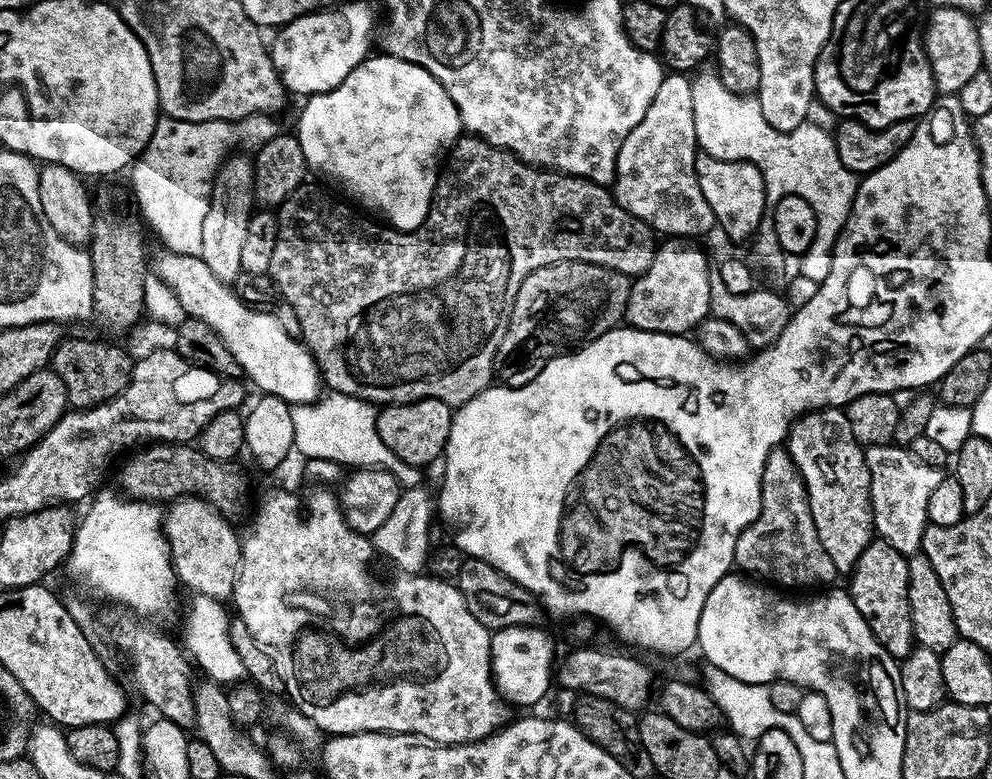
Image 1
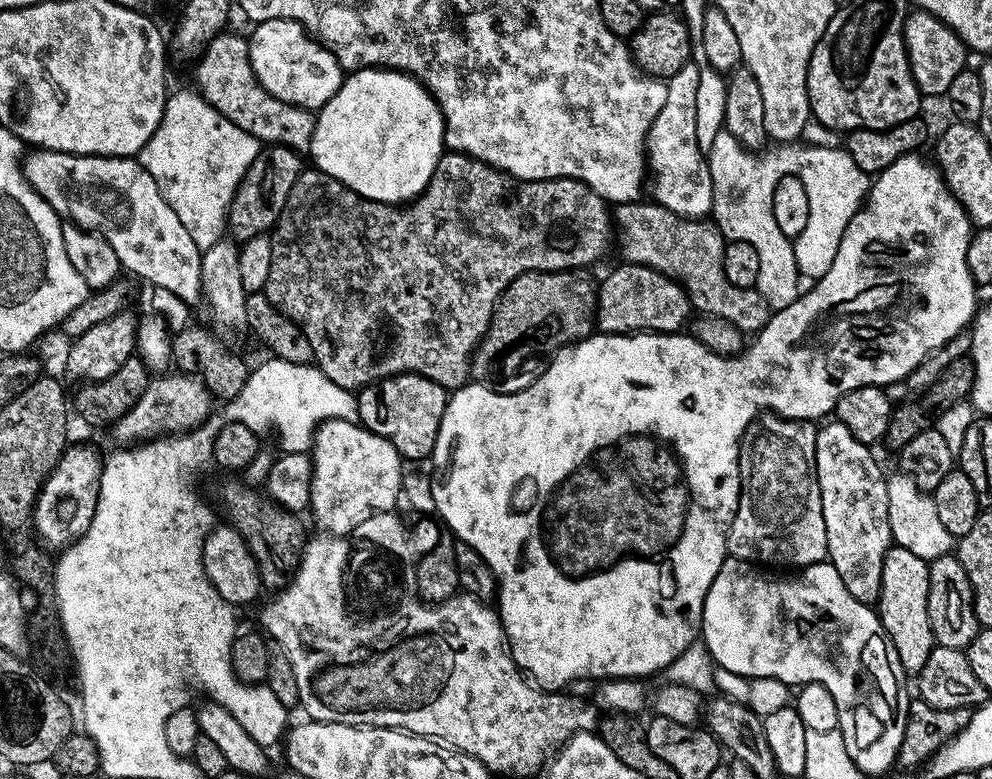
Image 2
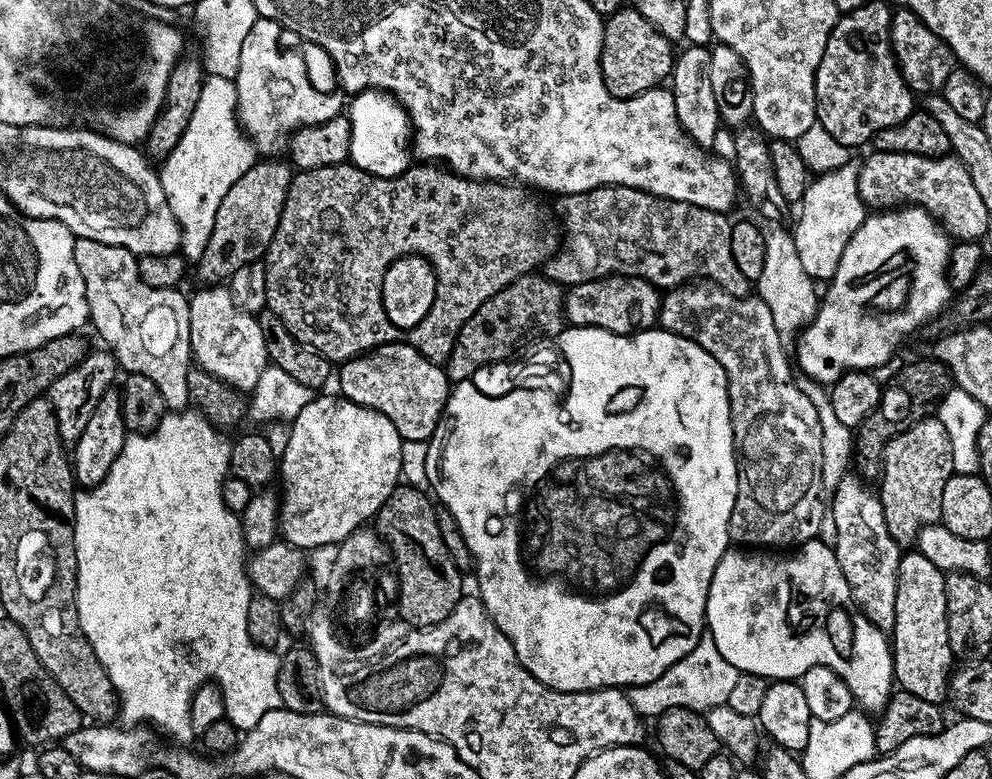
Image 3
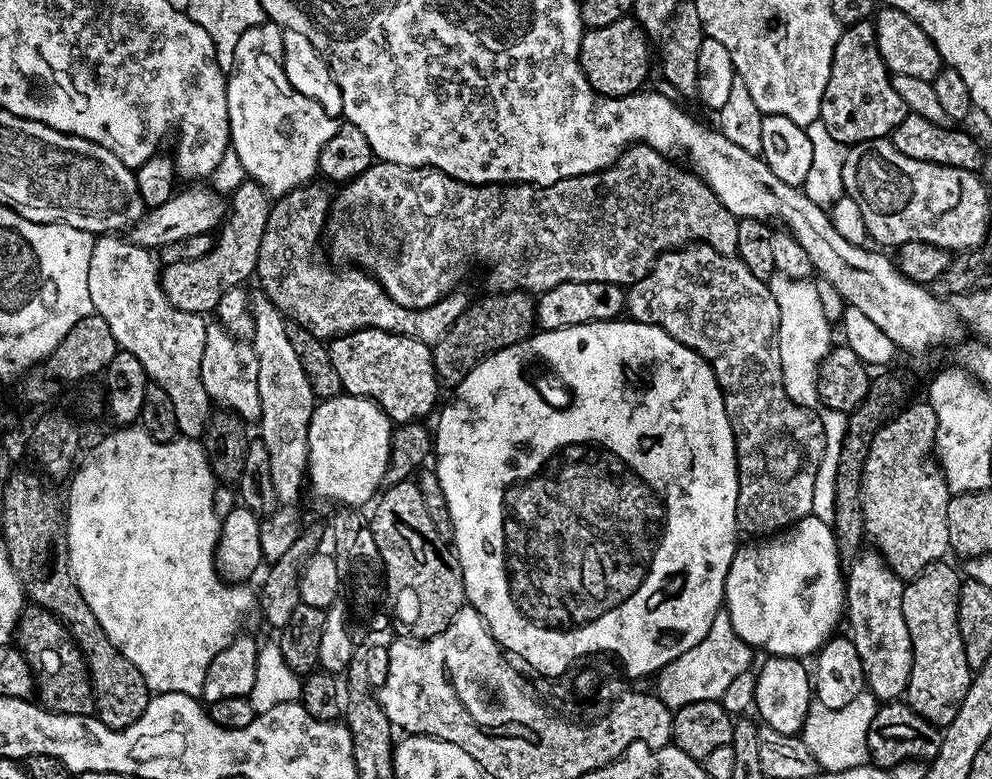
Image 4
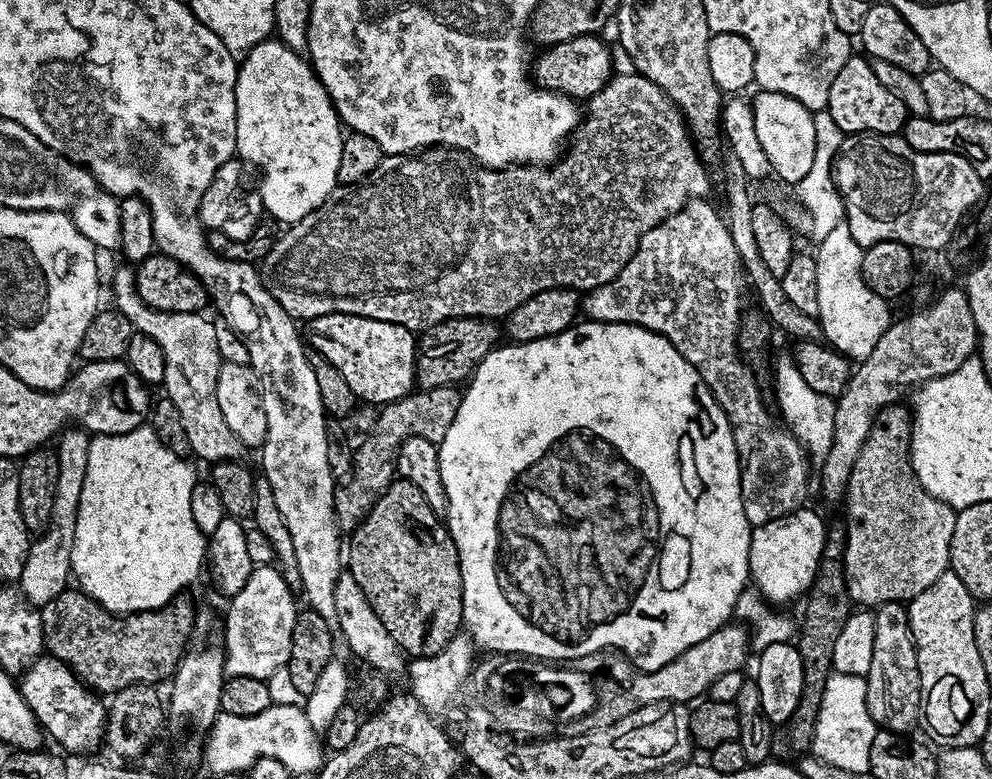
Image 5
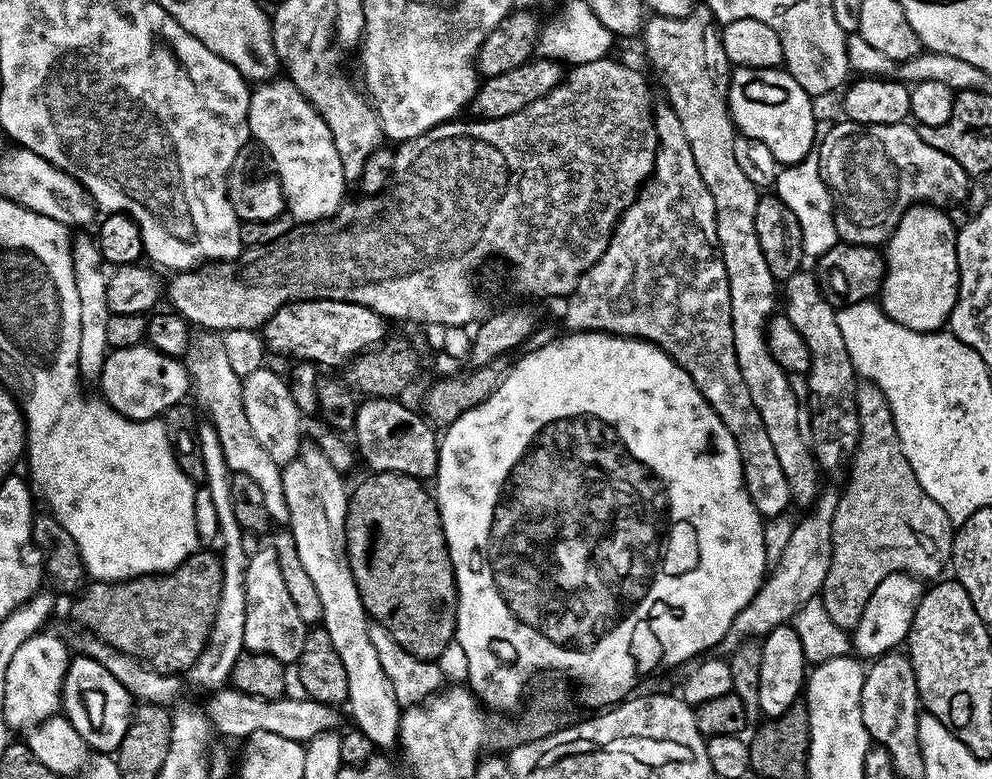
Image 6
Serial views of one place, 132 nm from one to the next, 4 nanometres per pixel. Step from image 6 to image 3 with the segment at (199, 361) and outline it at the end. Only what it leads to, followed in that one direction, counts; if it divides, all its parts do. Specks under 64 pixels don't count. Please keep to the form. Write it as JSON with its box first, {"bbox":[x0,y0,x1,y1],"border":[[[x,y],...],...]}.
{"bbox":[74,238,194,409],"border":[[[77,238],[74,242],[74,262],[78,262],[78,270],[86,286],[91,327],[96,327],[97,334],[109,344],[105,345],[115,356],[117,365],[125,373],[137,372],[150,378],[150,382],[162,390],[165,409],[187,409],[190,404],[188,370],[193,367],[194,361],[190,346],[190,310],[186,296],[176,288],[152,288],[147,285],[139,276],[138,256],[120,245],[110,246],[90,238]]]}

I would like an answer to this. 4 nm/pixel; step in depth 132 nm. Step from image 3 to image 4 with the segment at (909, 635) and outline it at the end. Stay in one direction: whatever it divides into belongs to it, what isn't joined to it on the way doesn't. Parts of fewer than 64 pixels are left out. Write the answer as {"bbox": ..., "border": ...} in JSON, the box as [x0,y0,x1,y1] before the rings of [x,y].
{"bbox":[902,562,974,726],"border":[[[948,562],[926,566],[924,573],[905,583],[902,594],[902,618],[906,618],[906,630],[910,630],[912,643],[912,669],[906,703],[918,715],[926,717],[931,724],[937,726],[947,726],[954,722],[954,714],[958,714],[958,706],[962,706],[962,698],[966,698],[974,675],[974,669],[966,662],[966,650],[962,646],[962,634],[958,630],[958,594],[962,576],[957,569],[956,572]]]}

